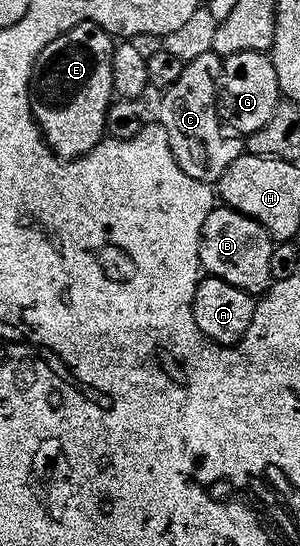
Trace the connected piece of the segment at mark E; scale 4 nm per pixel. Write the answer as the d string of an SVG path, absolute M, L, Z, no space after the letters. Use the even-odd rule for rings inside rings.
M85 23L60 35L47 49L37 52L33 70L33 86L29 89L29 100L33 106L33 119L45 134L45 140L56 155L66 161L82 159L91 153L106 138L107 113L115 101L113 90L113 49L115 39L103 28L93 23Z

